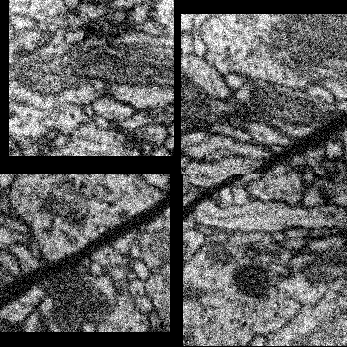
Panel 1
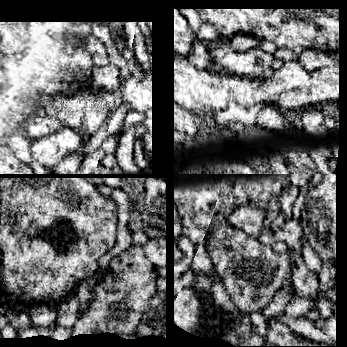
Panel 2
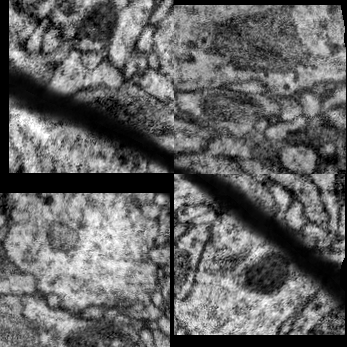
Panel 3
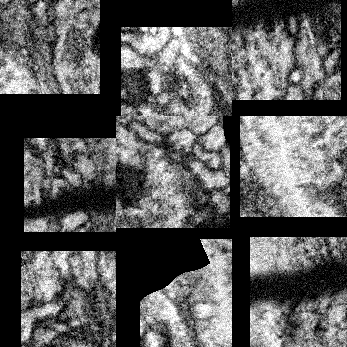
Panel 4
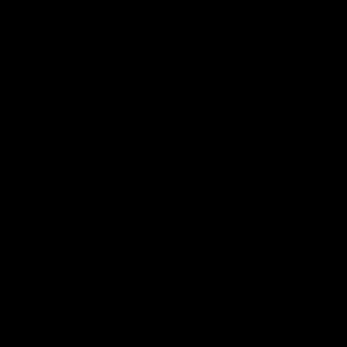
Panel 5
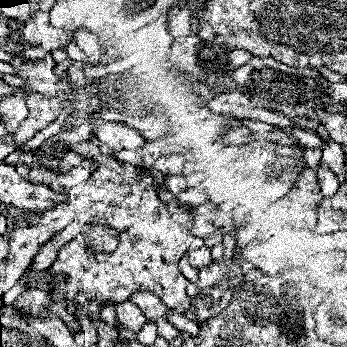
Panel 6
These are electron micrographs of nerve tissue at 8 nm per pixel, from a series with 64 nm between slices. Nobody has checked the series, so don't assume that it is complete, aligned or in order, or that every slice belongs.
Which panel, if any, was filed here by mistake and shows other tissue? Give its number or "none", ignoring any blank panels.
none

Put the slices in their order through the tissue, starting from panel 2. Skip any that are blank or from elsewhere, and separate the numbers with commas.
2, 4, 3, 1, 6

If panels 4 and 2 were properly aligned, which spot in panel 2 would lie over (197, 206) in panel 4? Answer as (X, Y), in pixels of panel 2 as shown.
(12, 300)

